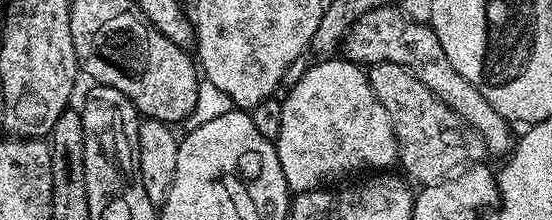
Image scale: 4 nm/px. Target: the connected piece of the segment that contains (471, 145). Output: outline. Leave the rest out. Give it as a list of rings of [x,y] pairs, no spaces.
[[[386,61],[370,66],[366,74],[381,107],[389,111],[399,148],[398,164],[403,165],[402,172],[412,182],[419,181],[420,186],[435,185],[472,159],[484,156],[485,146],[479,135],[405,67]]]

